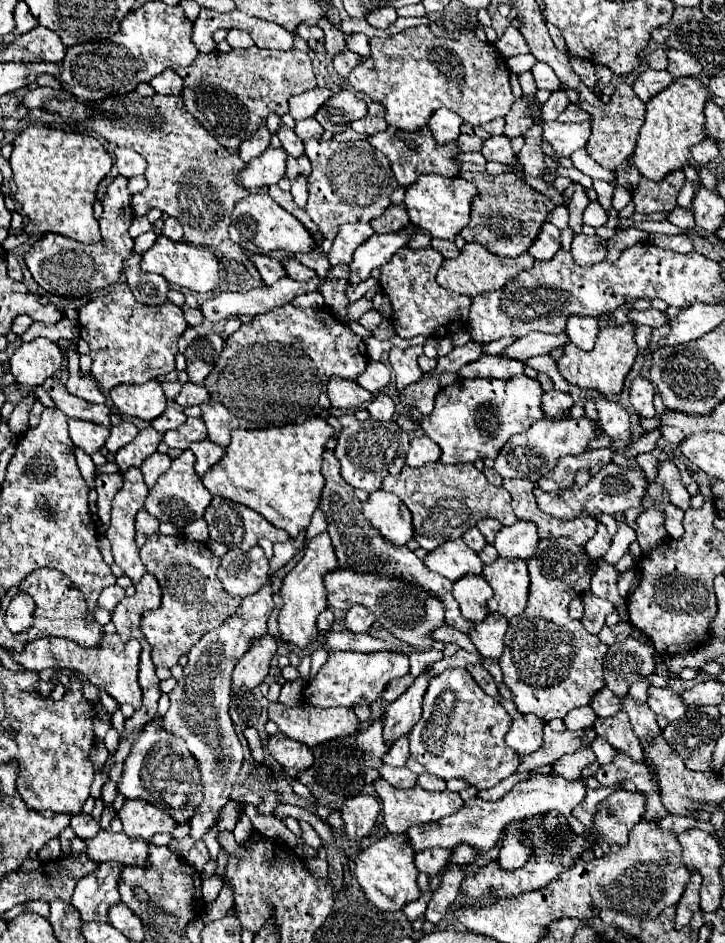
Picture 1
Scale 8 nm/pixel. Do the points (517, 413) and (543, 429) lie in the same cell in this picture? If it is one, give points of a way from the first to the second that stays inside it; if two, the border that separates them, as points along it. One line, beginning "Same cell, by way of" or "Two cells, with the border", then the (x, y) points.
Two cells, with the border (494, 460), (500, 455), (503, 445), (506, 445), (506, 442), (512, 436), (525, 432), (534, 422), (547, 417)

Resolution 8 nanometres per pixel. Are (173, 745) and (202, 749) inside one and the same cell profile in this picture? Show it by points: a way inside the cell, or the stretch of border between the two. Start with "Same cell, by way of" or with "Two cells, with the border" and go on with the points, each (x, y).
Two cells, with the border (163, 717), (164, 728), (186, 740), (190, 752), (198, 760), (198, 768), (201, 772), (203, 800), (198, 808), (196, 808), (189, 822)

